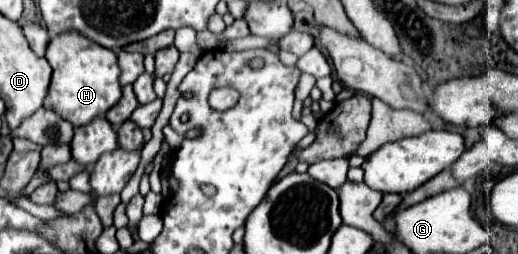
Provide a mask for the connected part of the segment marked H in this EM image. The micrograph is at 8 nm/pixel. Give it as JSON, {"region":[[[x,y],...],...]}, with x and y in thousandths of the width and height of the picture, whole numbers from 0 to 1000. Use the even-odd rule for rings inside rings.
{"region":[[[131,122],[97,154],[97,177],[89,193],[89,240],[100,264],[100,327],[93,343],[85,421],[108,437],[143,500],[166,492],[178,469],[205,453],[205,437],[212,437],[212,421],[228,406],[232,264],[220,201],[193,185],[154,130],[147,138],[143,122]]]}

